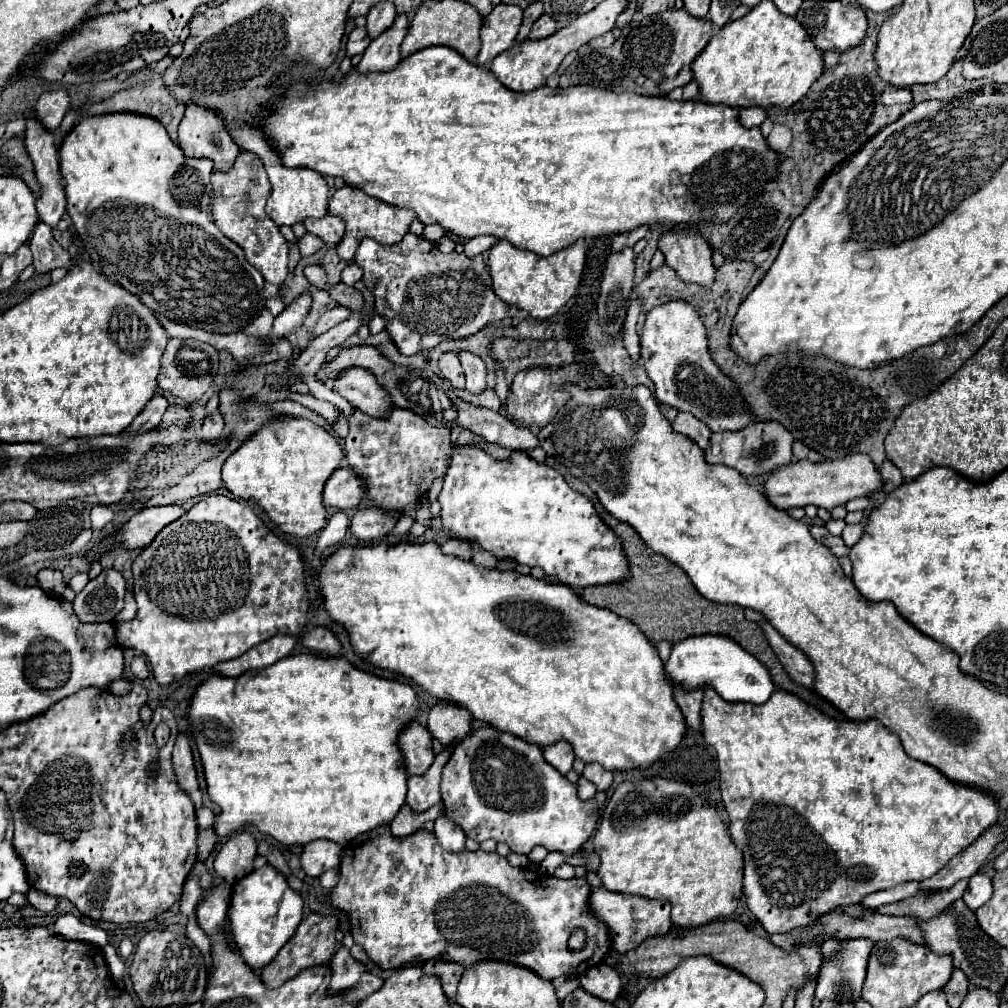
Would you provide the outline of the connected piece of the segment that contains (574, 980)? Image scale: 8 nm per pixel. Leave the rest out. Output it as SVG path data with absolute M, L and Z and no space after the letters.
M559 977L552 981L556 994L560 1002L573 990L580 986L579 979L577 977Z

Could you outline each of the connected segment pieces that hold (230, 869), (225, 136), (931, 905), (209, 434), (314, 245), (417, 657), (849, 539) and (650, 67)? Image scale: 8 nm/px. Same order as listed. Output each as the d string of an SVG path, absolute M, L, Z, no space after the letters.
M239 832L231 836L215 858L215 872L235 884L235 880L247 876L253 870L253 860L257 856L257 842L249 832Z
M189 104L179 124L179 146L187 156L211 158L215 170L229 170L239 148L213 110Z
M959 880L959 884L953 884L947 890L920 892L916 896L899 902L884 904L876 910L887 915L931 918L931 916L937 916L941 910L945 910L951 902L961 898L963 892L965 892L965 880Z
M215 412L205 418L203 422L203 442L217 442L223 432L223 416L221 412Z
M309 232L305 236L301 236L297 242L299 242L299 250L303 256L311 256L317 250L321 250L321 246L323 246L323 240L319 240L317 236L311 236Z
M435 542L395 544L391 548L387 548L387 544L361 546L361 548L351 548L351 546L339 548L335 554L331 554L325 560L325 564L321 568L319 582L321 582L321 592L325 596L325 608L327 608L329 616L347 628L353 648L359 654L365 654L373 666L387 668L387 670L393 670L393 672L399 672L399 674L411 678L415 684L419 684L431 696L445 700L445 702L453 702L461 708L467 708L477 720L491 724L499 732L509 732L513 736L519 736L521 740L527 740L527 742L533 742L539 746L549 746L549 744L565 740L573 746L577 760L581 760L583 764L597 762L611 772L649 768L653 762L657 762L659 758L673 752L685 738L687 724L683 720L681 708L673 700L673 688L665 676L665 668L659 658L657 648L627 618L621 618L607 608L587 604L569 586L549 584L545 580L535 580L531 576L523 576L517 572L487 570L487 568L475 566L473 562L461 560L457 556L443 554L439 544L435 544Z
M847 524L847 526L843 528L841 538L843 538L843 542L851 548L855 542L859 542L859 538L861 538L863 530L865 530L865 526L863 526L863 524Z
M667 10L659 16L645 16L635 22L623 42L623 56L641 70L643 76L655 80L661 92L671 92L693 80L691 62L705 48L713 34L713 24L705 18L695 18L685 10Z

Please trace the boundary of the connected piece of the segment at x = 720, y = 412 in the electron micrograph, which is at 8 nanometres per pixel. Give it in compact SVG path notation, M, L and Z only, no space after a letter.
M667 302L647 312L639 344L641 362L647 376L655 384L655 396L659 402L691 412L695 418L707 424L711 432L741 430L755 422L733 382L727 380L727 376L713 364L707 352L705 326L691 304Z

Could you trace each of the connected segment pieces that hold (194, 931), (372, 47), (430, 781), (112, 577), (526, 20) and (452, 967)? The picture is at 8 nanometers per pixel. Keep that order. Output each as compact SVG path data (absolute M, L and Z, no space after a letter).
M195 916L189 918L187 928L185 928L185 934L187 934L187 936L193 940L193 944L205 954L205 958L207 958L207 966L209 966L209 964L211 964L211 958L209 958L209 938L207 938L205 932L199 928Z
M401 14L397 16L395 24L387 32L383 32L383 36L371 40L359 66L355 66L355 72L369 74L369 72L391 70L401 60L399 46L405 38L405 32L407 32L407 16Z
M453 744L445 746L433 760L431 768L423 774L423 776L409 776L407 778L407 804L417 810L423 812L431 806L435 806L437 802L441 802L439 796L439 786L441 786L441 770L447 764L449 756L453 752Z
M109 568L93 578L75 598L73 608L83 622L111 622L123 608L125 580L121 572Z
M531 4L531 8L527 8L527 10L523 12L523 24L521 24L521 30L519 30L519 34L517 34L517 42L521 42L521 40L527 38L527 34L529 34L529 30L531 30L533 22L535 22L541 14L543 14L543 6L541 6L541 4L539 4L539 6L533 6L533 4Z
M429 960L429 962L423 964L423 972L425 974L439 974L441 976L443 992L445 992L445 996L449 1000L455 998L457 984L459 984L459 978L461 978L463 970L465 970L465 966L449 962L449 960Z

